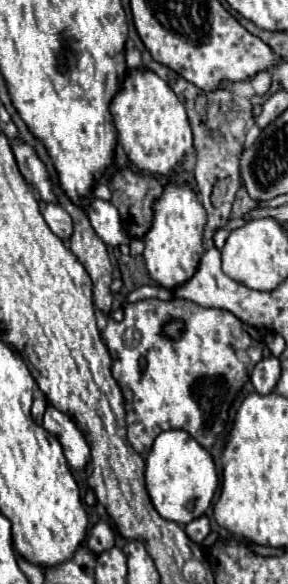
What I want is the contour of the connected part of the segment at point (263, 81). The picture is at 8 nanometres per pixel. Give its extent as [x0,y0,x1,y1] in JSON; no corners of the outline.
[251,70,271,96]

